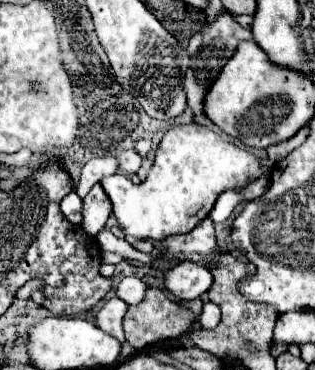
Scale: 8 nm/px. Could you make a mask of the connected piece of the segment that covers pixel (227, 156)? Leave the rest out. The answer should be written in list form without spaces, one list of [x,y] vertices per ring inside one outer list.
[[[188,123],[170,127],[160,145],[146,181],[134,185],[126,175],[114,173],[102,177],[100,183],[114,205],[114,215],[126,235],[136,239],[162,241],[170,235],[190,233],[214,207],[220,193],[238,189],[246,183],[270,175],[270,169],[260,165],[260,159],[250,151],[224,141],[214,131]]]

